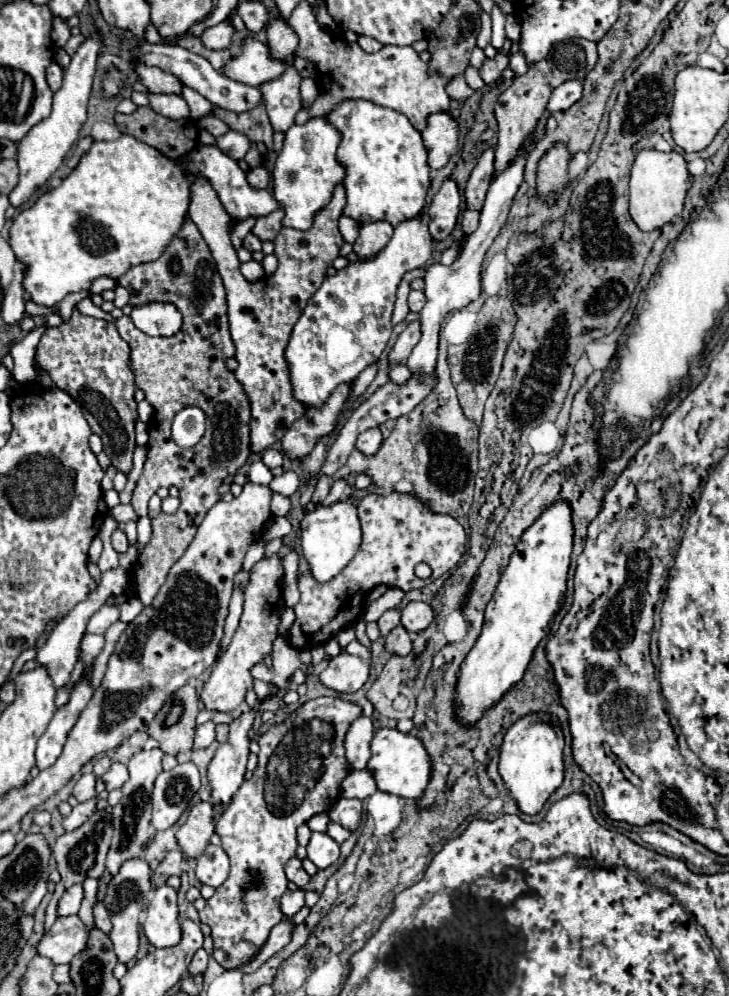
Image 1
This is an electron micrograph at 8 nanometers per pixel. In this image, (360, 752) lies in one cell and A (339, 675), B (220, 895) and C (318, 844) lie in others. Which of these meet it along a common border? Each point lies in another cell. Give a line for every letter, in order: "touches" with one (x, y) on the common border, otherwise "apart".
A: apart
B: touches (343, 742)
C: apart

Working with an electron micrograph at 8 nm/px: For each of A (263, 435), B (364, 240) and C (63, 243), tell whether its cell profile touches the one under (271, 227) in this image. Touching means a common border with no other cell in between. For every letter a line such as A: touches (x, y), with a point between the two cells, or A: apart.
A: touches (277, 233)
B: apart
C: touches (268, 214)

